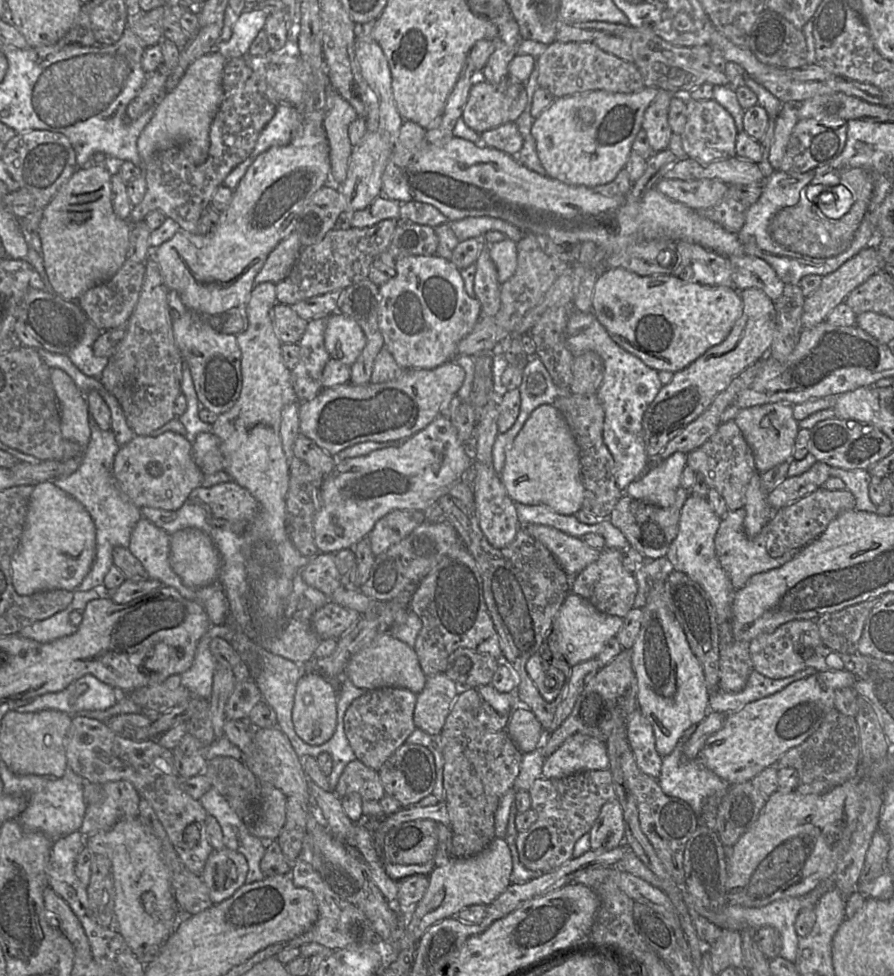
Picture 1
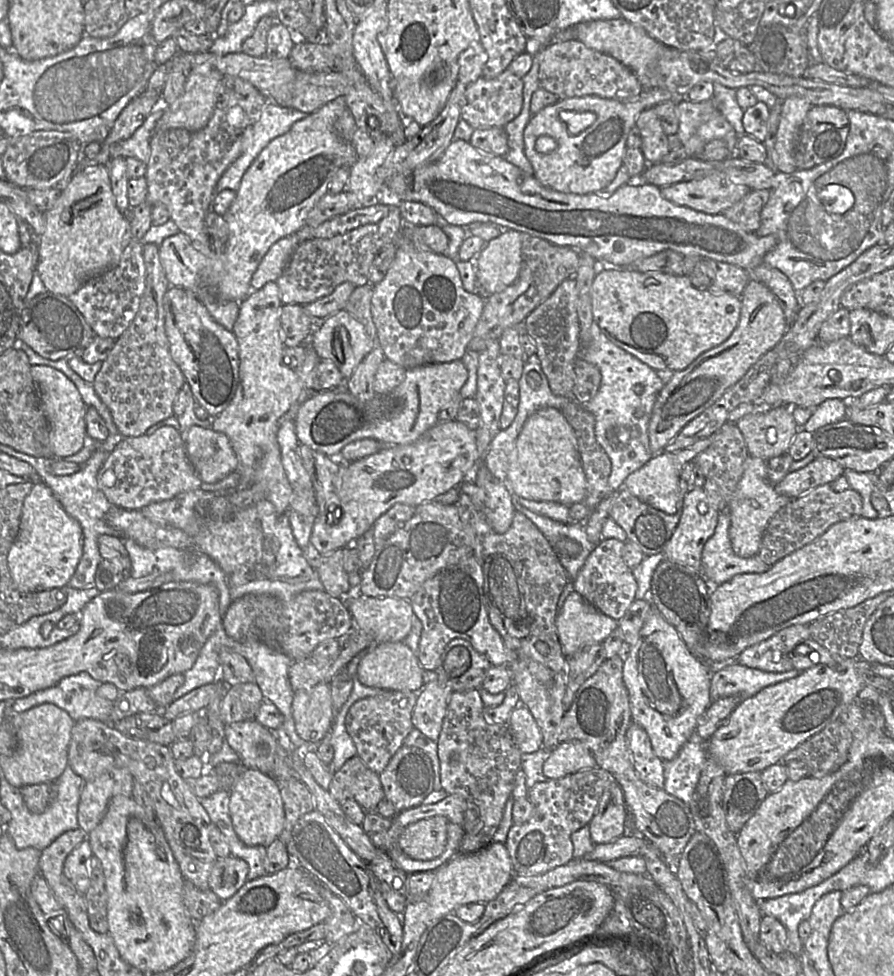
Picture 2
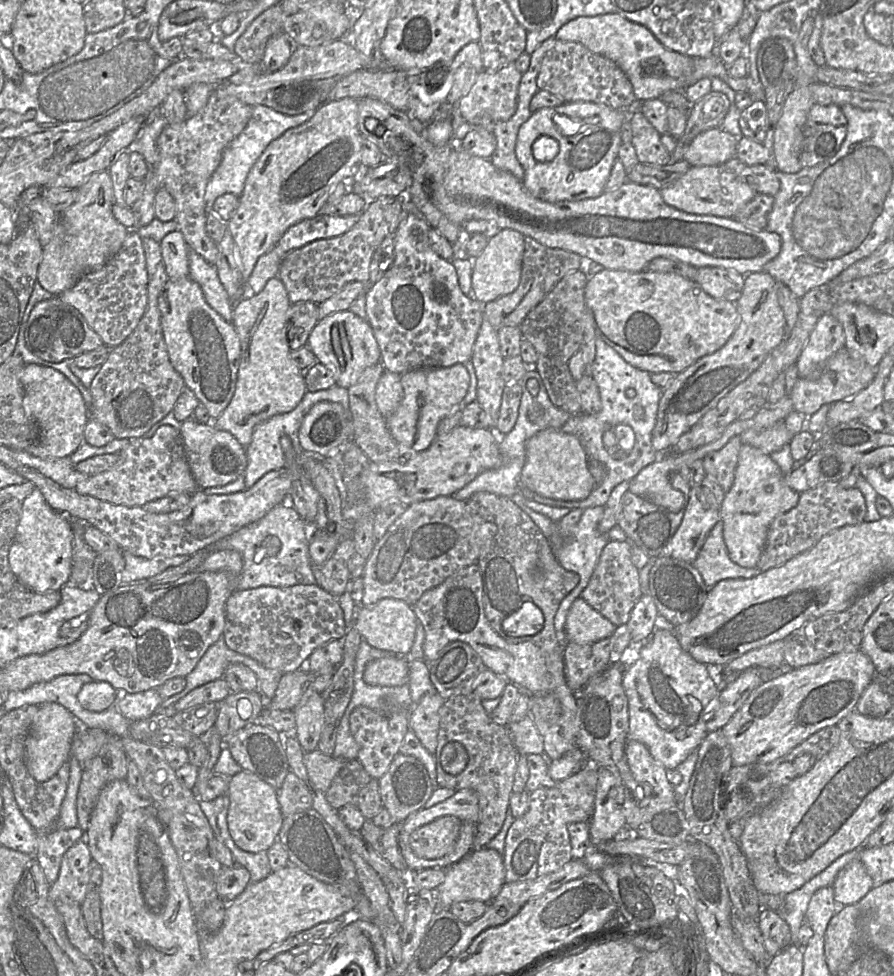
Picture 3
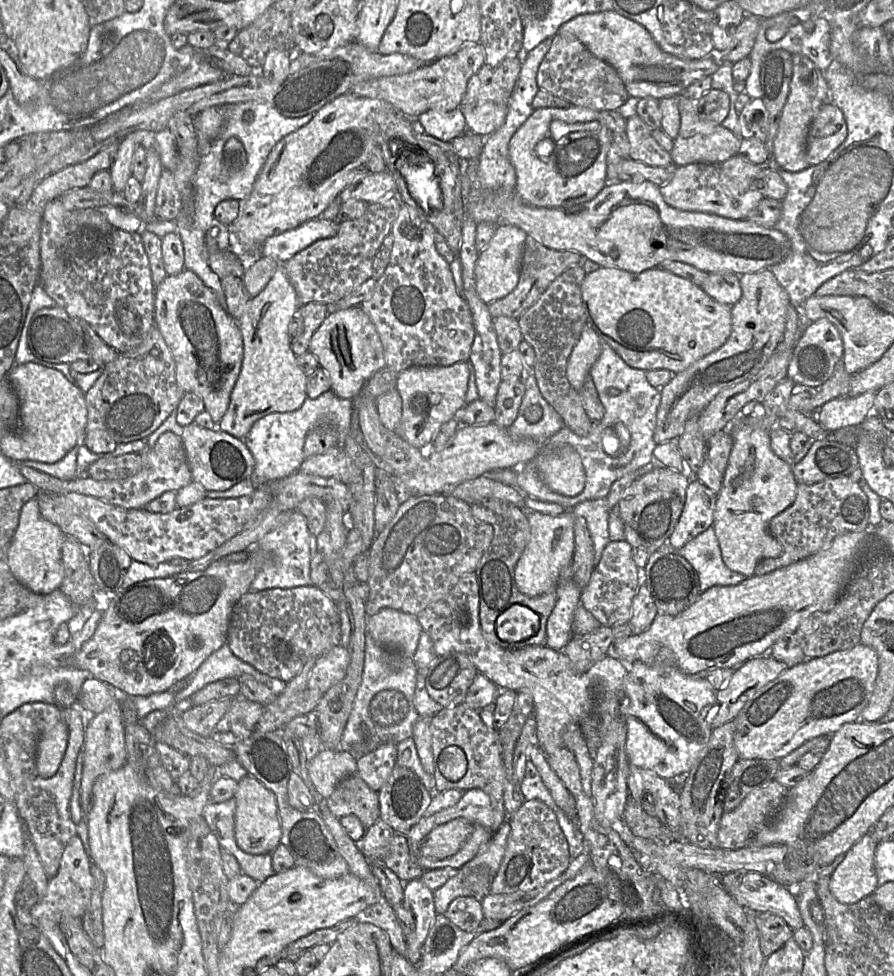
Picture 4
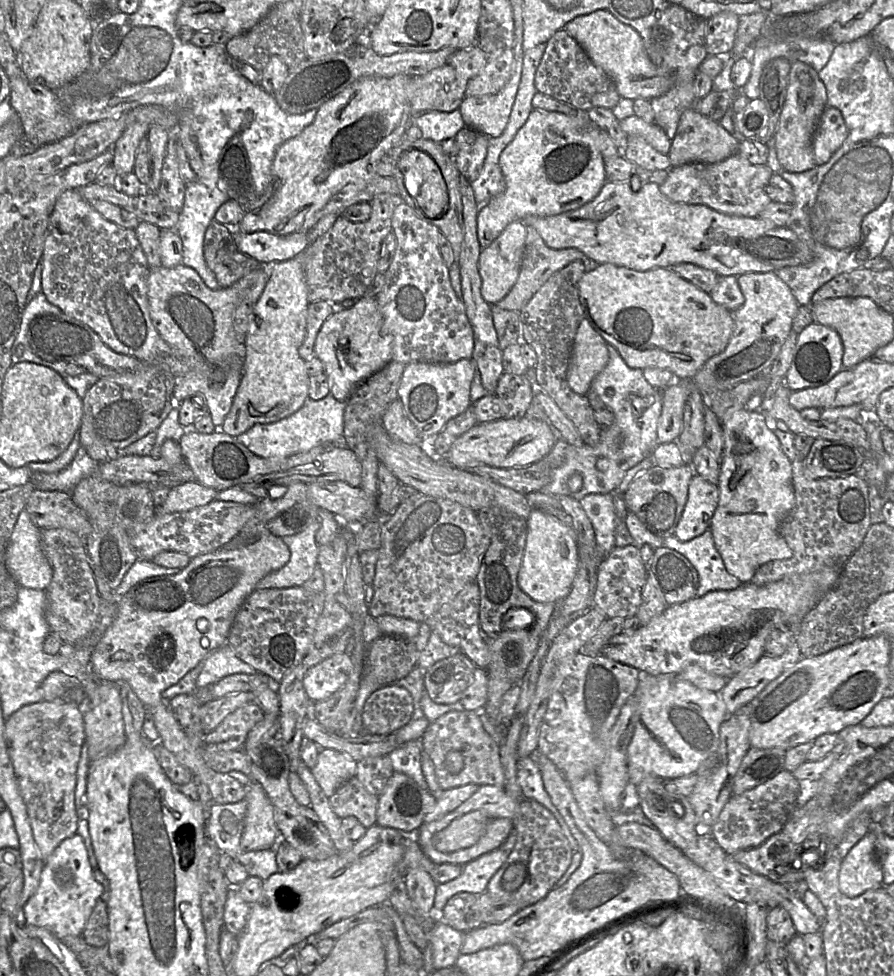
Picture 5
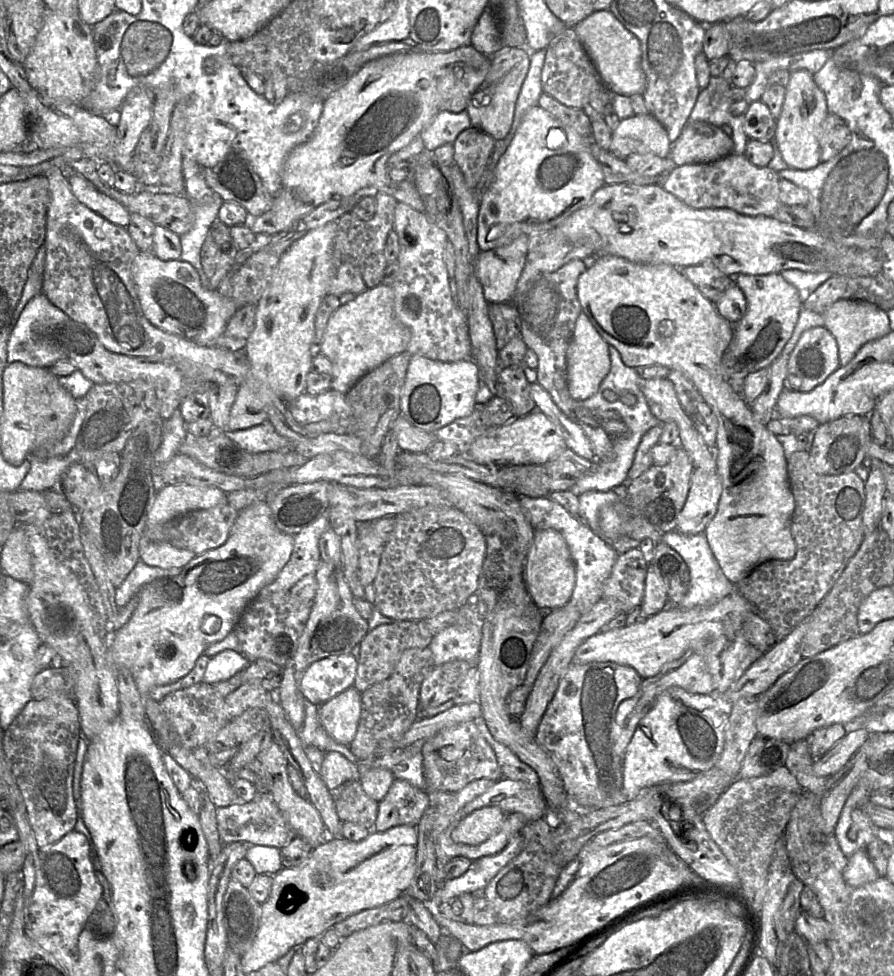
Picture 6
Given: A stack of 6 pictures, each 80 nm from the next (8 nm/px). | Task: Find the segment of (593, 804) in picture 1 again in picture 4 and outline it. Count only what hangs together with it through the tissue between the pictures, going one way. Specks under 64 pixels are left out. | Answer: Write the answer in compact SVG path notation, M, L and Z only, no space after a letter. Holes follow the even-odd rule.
M538 799L525 800L515 813L508 815L507 821L511 829L503 859L491 880L490 892L527 892L560 877L568 868L571 858L568 842L553 810Z

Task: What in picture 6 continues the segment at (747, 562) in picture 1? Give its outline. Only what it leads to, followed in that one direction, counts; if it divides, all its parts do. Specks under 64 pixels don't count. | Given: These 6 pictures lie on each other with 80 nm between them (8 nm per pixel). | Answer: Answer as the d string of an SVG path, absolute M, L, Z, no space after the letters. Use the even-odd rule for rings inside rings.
M677 529L663 533L662 542L677 551L687 564L690 571L690 585L687 593L678 605L683 609L708 606L720 601L728 594L736 591L736 584L732 583L723 573L703 533L686 535Z

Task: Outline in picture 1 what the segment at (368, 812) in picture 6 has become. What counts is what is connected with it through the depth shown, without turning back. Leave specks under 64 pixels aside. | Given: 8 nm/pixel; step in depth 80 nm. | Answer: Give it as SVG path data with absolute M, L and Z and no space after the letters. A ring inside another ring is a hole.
M358 759L345 766L333 792L339 798L356 792L363 801L380 801L385 794L378 771L367 767Z

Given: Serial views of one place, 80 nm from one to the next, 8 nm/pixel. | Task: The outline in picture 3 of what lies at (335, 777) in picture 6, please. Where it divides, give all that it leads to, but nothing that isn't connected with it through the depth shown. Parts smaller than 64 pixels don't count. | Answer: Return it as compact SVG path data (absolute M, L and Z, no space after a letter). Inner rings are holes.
M317 749L304 753L304 764L308 776L314 787L323 793L329 789L332 780L346 762L348 761L324 755Z

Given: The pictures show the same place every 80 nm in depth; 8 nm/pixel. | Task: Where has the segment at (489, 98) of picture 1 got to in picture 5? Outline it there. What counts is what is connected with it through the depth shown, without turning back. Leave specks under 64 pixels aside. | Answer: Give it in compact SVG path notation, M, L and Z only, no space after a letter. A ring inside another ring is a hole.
M508 48L496 57L489 57L484 68L472 77L466 88L466 97L494 95L500 92L511 78L514 51Z

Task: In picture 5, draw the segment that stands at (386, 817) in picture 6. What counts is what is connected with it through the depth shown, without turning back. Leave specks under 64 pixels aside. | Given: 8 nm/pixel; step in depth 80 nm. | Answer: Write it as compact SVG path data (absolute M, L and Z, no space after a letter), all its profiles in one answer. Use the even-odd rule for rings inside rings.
M394 771L378 796L376 824L415 833L423 823L425 814L434 807L435 801L427 790L419 787L409 776Z

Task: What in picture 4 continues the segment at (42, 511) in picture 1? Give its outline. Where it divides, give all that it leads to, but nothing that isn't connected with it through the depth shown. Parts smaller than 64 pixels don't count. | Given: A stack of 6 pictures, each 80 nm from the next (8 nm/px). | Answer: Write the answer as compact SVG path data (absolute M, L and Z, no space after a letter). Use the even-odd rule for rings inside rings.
M37 498L30 499L21 509L19 523L8 549L8 566L13 576L37 594L49 594L59 589L64 576L61 548L66 537L57 525L43 518Z

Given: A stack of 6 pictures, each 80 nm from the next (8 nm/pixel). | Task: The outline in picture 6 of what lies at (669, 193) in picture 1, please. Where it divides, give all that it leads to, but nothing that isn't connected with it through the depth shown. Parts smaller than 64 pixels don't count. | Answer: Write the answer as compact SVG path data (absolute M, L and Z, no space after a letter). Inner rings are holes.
M730 154L712 163L673 167L658 184L682 203L694 209L728 208L748 216L773 216L782 205L779 174L750 163L744 154Z

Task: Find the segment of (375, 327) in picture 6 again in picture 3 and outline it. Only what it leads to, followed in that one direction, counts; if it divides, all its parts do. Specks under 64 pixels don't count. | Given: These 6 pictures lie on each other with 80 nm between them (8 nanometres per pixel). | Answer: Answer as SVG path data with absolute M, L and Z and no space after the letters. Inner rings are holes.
M349 310L321 318L311 331L307 345L317 361L333 373L336 385L345 389L355 384L368 367L381 362L381 352L368 320Z

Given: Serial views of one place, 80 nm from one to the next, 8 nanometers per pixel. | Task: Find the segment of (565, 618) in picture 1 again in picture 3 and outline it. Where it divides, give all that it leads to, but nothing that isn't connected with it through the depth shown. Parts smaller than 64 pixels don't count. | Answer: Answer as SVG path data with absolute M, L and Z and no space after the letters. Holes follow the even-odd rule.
M581 597L571 605L565 624L567 643L588 644L610 638L616 626Z

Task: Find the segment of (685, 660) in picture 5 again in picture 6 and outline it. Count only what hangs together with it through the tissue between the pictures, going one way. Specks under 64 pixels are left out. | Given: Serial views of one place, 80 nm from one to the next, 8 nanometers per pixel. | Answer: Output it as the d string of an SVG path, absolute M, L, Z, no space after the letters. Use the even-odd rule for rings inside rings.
M738 591L708 606L683 609L669 605L641 623L597 632L577 648L572 663L614 662L632 667L642 679L646 679L655 676L665 664L692 650L704 657L715 691L723 695L763 654L744 635L746 615L753 611L753 605Z

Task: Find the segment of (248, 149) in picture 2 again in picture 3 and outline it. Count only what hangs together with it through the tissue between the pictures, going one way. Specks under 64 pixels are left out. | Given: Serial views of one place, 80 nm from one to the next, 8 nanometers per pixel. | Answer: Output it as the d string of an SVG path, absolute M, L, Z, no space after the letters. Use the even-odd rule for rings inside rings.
M254 105L252 107L251 118L246 127L225 148L219 166L207 183L204 195L206 214L213 211L213 204L219 196L231 193L239 197L244 190L245 181L249 171L267 146L287 130L308 121L312 117L313 113L314 112L306 112L291 116L277 112L264 105Z

